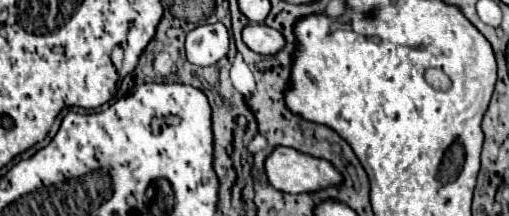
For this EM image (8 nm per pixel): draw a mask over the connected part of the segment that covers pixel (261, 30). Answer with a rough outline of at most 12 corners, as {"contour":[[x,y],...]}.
{"contour":[[253,23],[243,29],[243,41],[261,55],[285,47],[281,31]]}

